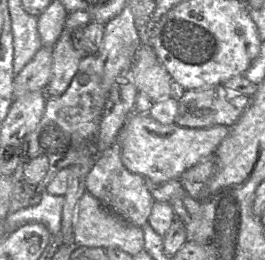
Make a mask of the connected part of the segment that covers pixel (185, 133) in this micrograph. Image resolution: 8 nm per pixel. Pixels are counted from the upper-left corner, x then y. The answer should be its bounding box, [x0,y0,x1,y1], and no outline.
[117,111,229,183]

